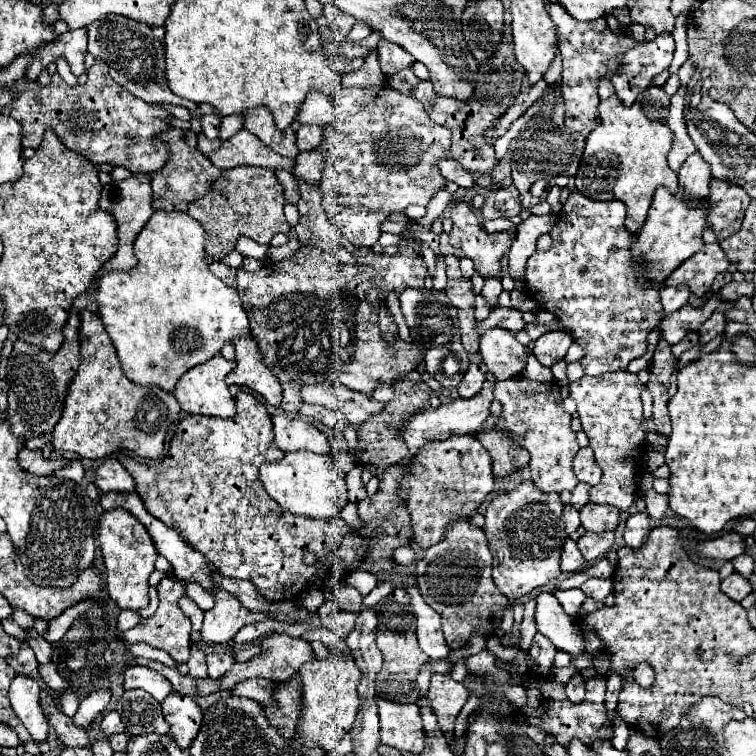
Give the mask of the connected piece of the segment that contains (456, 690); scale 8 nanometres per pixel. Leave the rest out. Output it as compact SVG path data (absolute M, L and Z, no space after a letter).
M441 673L431 675L427 701L431 703L431 709L437 715L441 731L449 739L449 743L453 741L455 719L467 699L469 699L469 689L463 683L451 679L449 675L441 675Z

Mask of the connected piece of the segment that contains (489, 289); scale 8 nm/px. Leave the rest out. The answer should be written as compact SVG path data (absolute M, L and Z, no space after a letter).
M487 277L485 279L485 285L483 285L483 297L487 299L487 303L491 305L491 307L495 307L497 305L497 297L499 297L499 293L503 291L503 287L501 287L501 279L497 277Z

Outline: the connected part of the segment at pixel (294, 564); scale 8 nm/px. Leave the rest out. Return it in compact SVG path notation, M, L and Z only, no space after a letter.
M239 391L235 395L235 405L237 415L233 419L185 415L177 425L171 447L163 461L141 463L139 457L131 457L129 453L119 453L117 459L133 475L135 491L141 497L145 509L167 527L175 529L189 547L203 553L207 561L211 561L219 569L221 575L251 581L257 591L269 601L295 599L303 593L303 563L309 567L313 567L315 561L329 567L333 567L335 563L337 571L347 571L347 565L337 559L333 551L339 547L349 525L339 515L331 519L307 519L293 515L279 507L277 501L273 501L265 493L263 483L259 481L259 465L265 461L279 461L285 453L275 445L269 413L255 395Z

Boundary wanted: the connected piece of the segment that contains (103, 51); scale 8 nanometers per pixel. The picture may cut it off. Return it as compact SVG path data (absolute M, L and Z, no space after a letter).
M105 15L93 21L87 27L87 31L89 31L89 53L95 59L103 59L109 65L109 75L115 79L115 83L127 89L133 97L145 103L183 105L191 113L199 109L197 103L185 101L169 89L165 77L165 45L159 39L155 39L149 25L129 19L125 15Z

